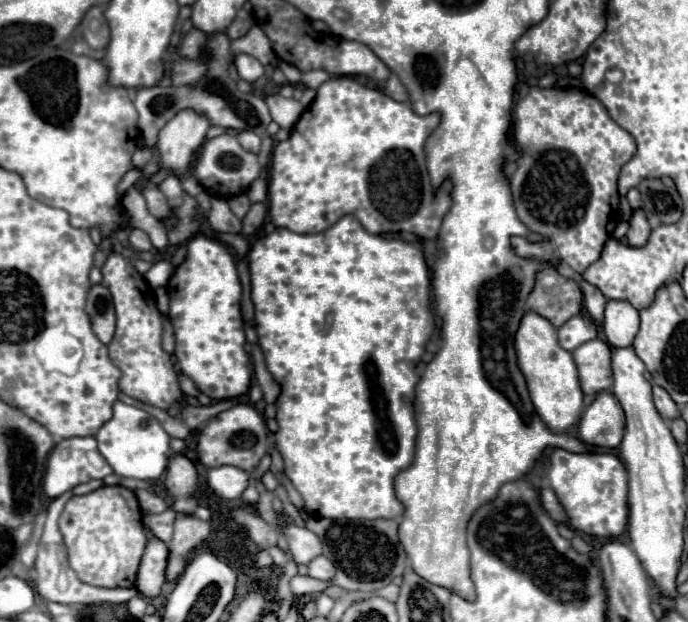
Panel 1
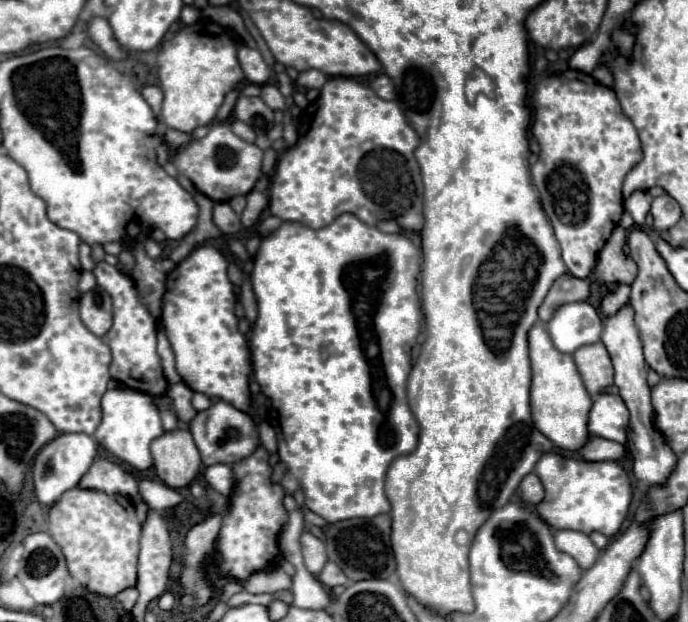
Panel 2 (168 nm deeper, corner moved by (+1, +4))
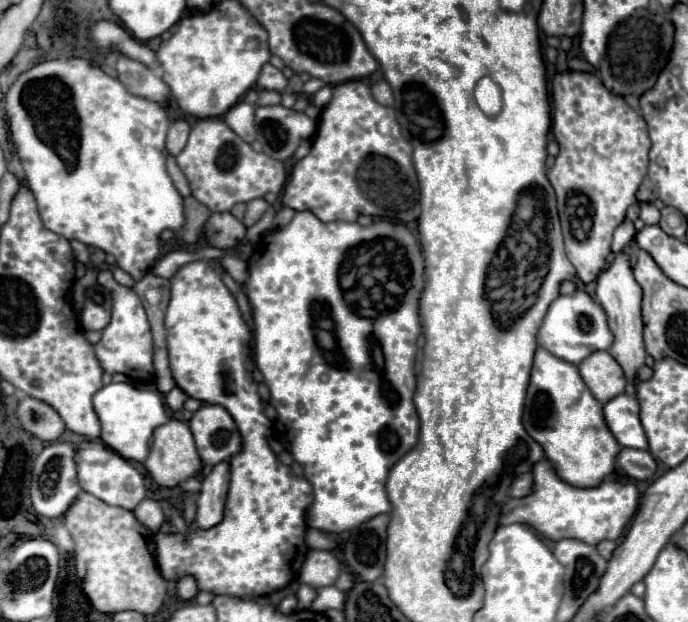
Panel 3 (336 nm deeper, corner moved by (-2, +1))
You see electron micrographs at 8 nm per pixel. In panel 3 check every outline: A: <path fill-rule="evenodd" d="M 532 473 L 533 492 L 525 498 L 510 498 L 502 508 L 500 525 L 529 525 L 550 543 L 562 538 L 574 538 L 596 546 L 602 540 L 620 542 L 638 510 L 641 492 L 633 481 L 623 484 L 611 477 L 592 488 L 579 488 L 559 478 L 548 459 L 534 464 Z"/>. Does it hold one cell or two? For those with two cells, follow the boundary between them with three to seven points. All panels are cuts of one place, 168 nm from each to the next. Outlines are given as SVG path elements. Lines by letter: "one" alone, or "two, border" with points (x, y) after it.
A: one

